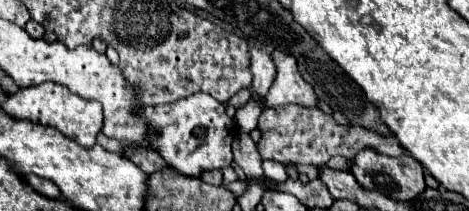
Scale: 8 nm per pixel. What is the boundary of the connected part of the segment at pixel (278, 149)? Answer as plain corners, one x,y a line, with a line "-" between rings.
296,104
281,107
265,107
259,117
257,128
262,133
258,141
258,153
262,159
274,159
280,163
326,163
334,155
342,155
346,159
354,159
354,155
366,147
376,149
388,157
400,157
402,147
398,145
396,137
382,137
376,131
352,125
350,129
338,125
334,117
322,113
318,107
306,109

